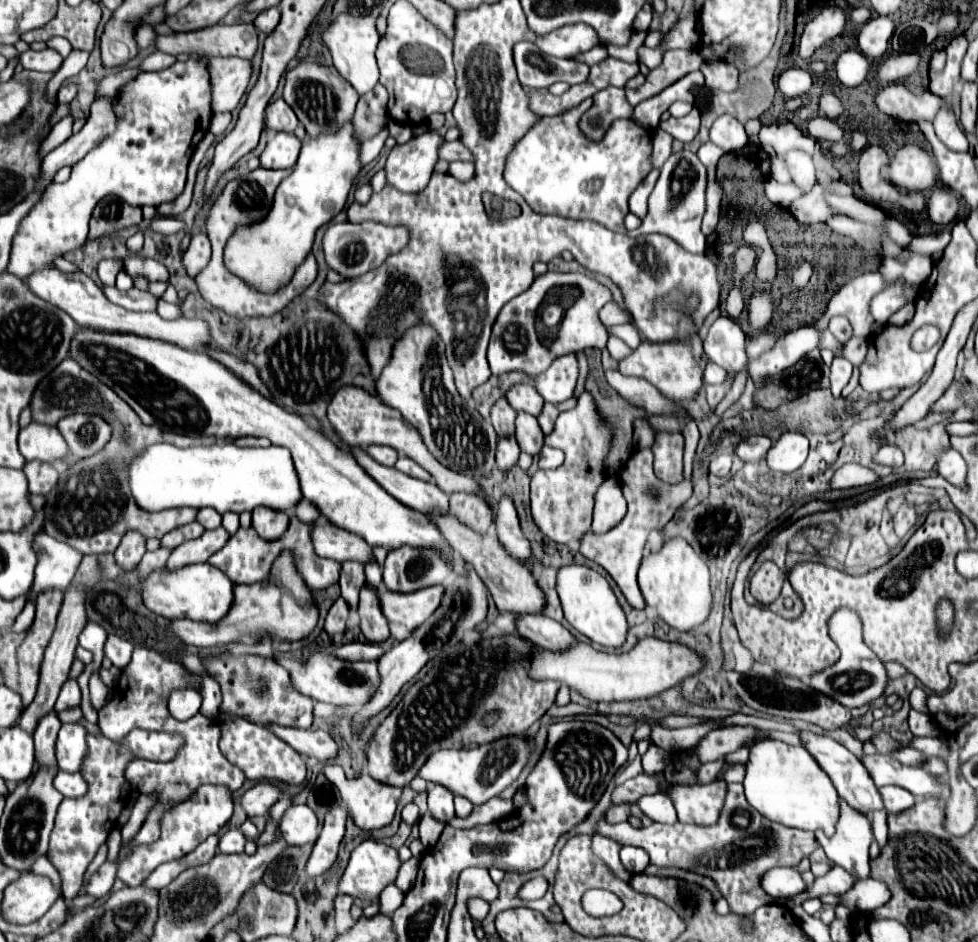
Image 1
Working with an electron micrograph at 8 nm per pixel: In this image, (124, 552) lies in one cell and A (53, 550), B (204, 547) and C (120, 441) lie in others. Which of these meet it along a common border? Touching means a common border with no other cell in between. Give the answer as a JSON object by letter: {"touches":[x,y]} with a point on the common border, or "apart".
{"A":"apart","B":"apart","C":{"touches":[126,531]}}

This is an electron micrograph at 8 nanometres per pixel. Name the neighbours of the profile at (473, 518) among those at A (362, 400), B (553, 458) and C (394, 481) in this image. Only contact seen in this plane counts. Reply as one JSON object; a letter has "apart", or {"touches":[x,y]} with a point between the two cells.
{"A":{"touches":[475,493]},"B":"apart","C":{"touches":[448,503]}}

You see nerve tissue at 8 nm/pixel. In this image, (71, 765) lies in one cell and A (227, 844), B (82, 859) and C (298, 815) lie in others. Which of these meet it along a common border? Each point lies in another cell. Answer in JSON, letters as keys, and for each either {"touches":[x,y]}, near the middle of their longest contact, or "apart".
{"A":"apart","B":{"touches":[86,750]},"C":"apart"}

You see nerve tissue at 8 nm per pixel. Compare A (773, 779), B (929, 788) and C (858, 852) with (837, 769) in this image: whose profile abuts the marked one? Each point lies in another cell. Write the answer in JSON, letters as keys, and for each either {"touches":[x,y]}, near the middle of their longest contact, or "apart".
{"A":{"touches":[822,769]},"B":{"touches":[869,774]},"C":{"touches":[853,807]}}

